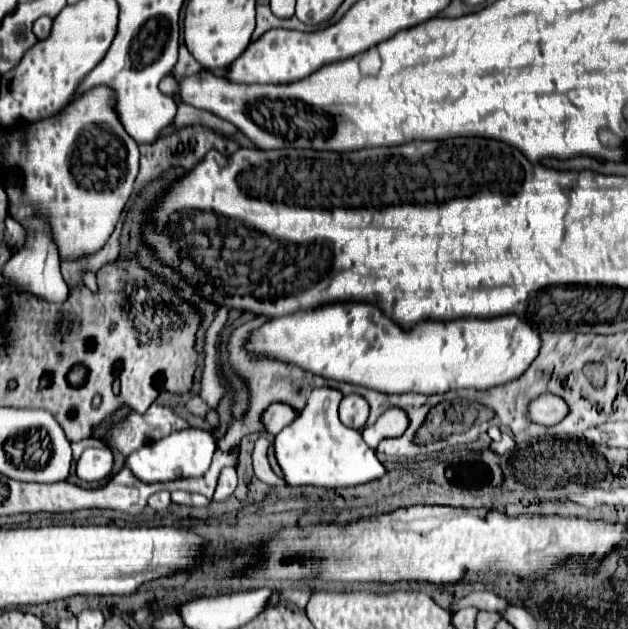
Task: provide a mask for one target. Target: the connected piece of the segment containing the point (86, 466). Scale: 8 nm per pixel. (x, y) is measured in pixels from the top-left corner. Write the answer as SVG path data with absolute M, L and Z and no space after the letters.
M86 448L76 464L76 474L80 480L94 482L102 480L112 470L112 452L110 448Z

